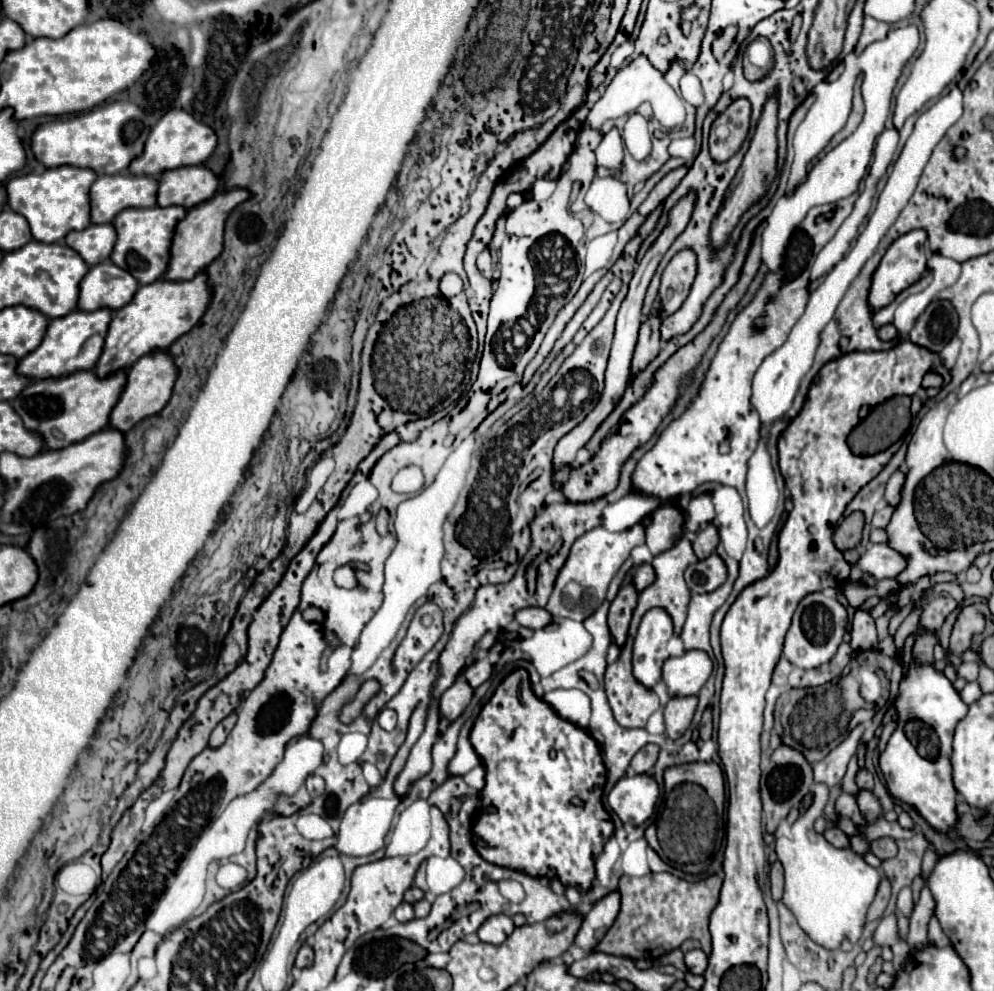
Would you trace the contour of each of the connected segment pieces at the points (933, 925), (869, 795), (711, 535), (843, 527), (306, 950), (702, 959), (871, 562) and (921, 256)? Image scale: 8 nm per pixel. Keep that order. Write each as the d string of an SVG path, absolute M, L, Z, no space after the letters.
M933 916L928 924L928 943L934 946L947 946L949 944L949 938L943 934L936 916Z
M859 790L859 794L855 796L855 800L857 800L861 816L867 822L875 822L875 820L879 820L883 816L883 808L881 808L877 796L871 790Z
M709 524L705 530L701 530L701 532L697 534L697 538L695 538L695 542L693 542L695 556L697 556L699 560L707 558L711 552L715 552L717 544L719 544L719 532L717 532L717 528L715 528L713 524Z
M853 512L847 518L843 518L843 522L837 526L835 530L835 546L843 552L849 548L855 548L861 542L863 536L863 526L865 526L865 516L863 512Z
M303 944L301 950L299 950L299 954L297 954L295 966L297 966L297 968L307 968L307 966L311 966L311 964L313 964L313 948L307 946L307 944Z
M689 950L685 954L685 964L687 964L689 972L703 974L707 968L707 954L703 950Z
M873 544L867 552L861 554L857 562L857 570L873 574L877 580L895 578L907 566L907 558L903 558L897 550L889 548L887 544Z
M911 230L903 236L899 236L885 252L881 264L877 266L875 270L875 276L873 276L873 284L871 284L871 292L869 292L869 304L873 310L879 310L883 306L887 306L889 302L895 300L895 296L909 288L911 284L915 284L923 272L925 272L925 250L923 250L923 242L927 240L927 232L925 230Z

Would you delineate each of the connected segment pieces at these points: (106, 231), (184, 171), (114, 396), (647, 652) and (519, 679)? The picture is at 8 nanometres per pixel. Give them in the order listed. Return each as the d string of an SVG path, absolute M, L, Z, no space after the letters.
M91 224L81 232L69 232L65 244L79 252L89 266L95 266L111 256L115 246L115 228L113 224Z
M181 166L167 170L159 178L157 204L193 208L215 196L217 186L219 180L207 166Z
M77 370L63 378L43 378L31 382L15 400L11 400L11 406L29 430L43 436L47 448L57 450L103 430L109 424L111 410L119 400L125 382L127 370L123 370L123 374L115 374L115 378L95 378L93 370Z
M651 608L635 636L633 644L633 676L645 688L655 688L661 680L661 666L669 658L667 642L673 636L673 622L661 608Z
M519 668L499 684L499 688L491 696L491 700L483 706L479 718L475 720L475 726L471 730L471 744L473 744L475 752L481 756L483 764L485 764L485 770L487 770L485 788L483 788L483 796L481 796L481 814L479 814L479 820L475 822L475 828L473 828L473 844L475 844L477 852L493 864L507 866L507 868L513 868L513 870L521 870L529 876L543 876L547 880L559 878L559 882L563 886L575 886L579 890L589 890L591 882L595 880L595 858L603 852L603 846L605 846L603 844L603 826L605 826L605 842L613 834L613 822L611 822L611 818L607 818L607 812L601 804L603 786L599 784L599 782L605 782L605 772L607 770L605 770L605 764L603 764L603 758L601 758L601 748L593 740L593 736L587 734L585 730L577 728L575 724L559 718L549 704L539 700L531 690L529 674L523 668Z

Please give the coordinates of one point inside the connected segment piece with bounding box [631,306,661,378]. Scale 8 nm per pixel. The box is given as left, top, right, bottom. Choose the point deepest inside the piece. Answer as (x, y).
(647, 348)

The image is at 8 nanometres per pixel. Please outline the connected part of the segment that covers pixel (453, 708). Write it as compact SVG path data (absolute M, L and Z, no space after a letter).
M457 678L455 684L441 696L441 706L439 706L441 716L445 716L451 722L457 720L471 702L471 696L473 688L469 686L469 682L465 678Z

